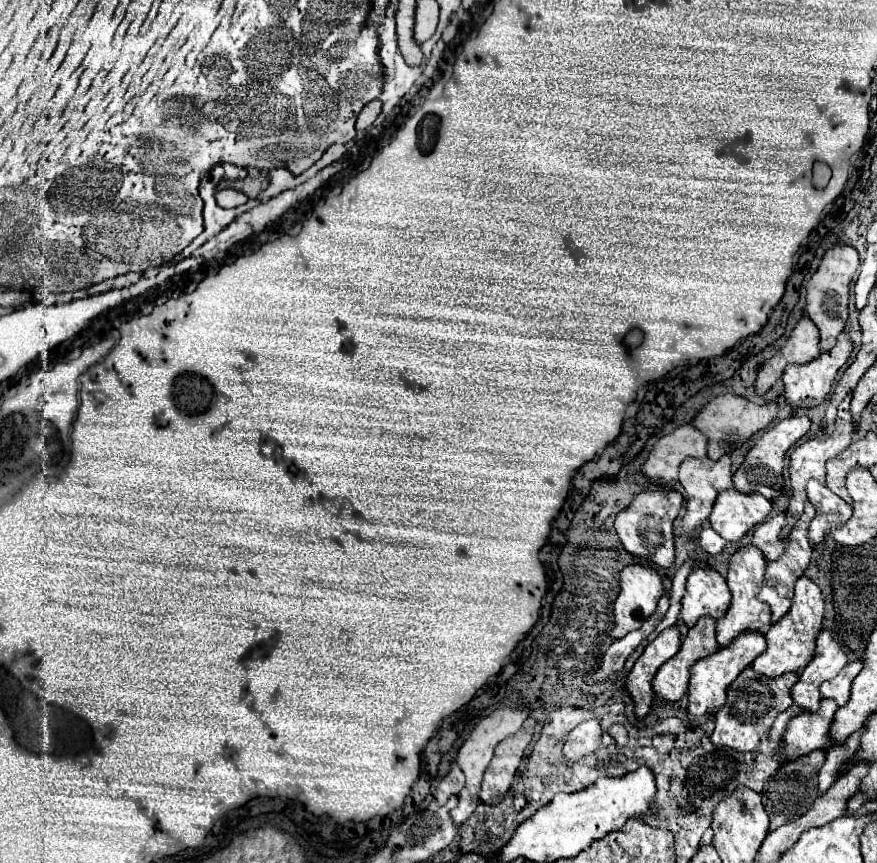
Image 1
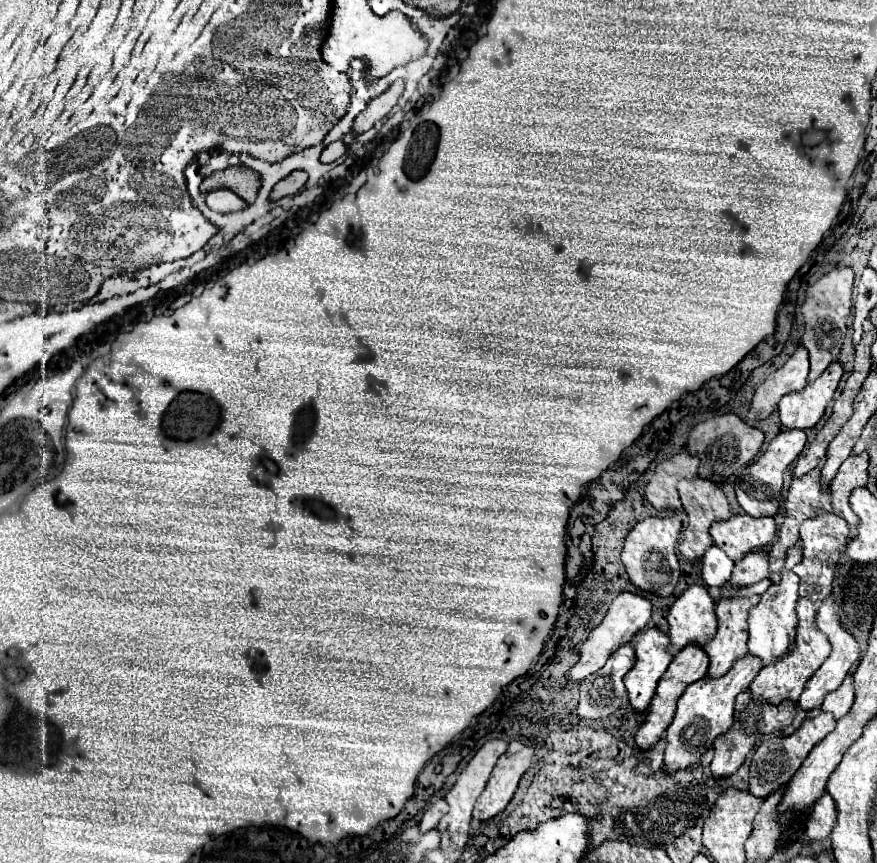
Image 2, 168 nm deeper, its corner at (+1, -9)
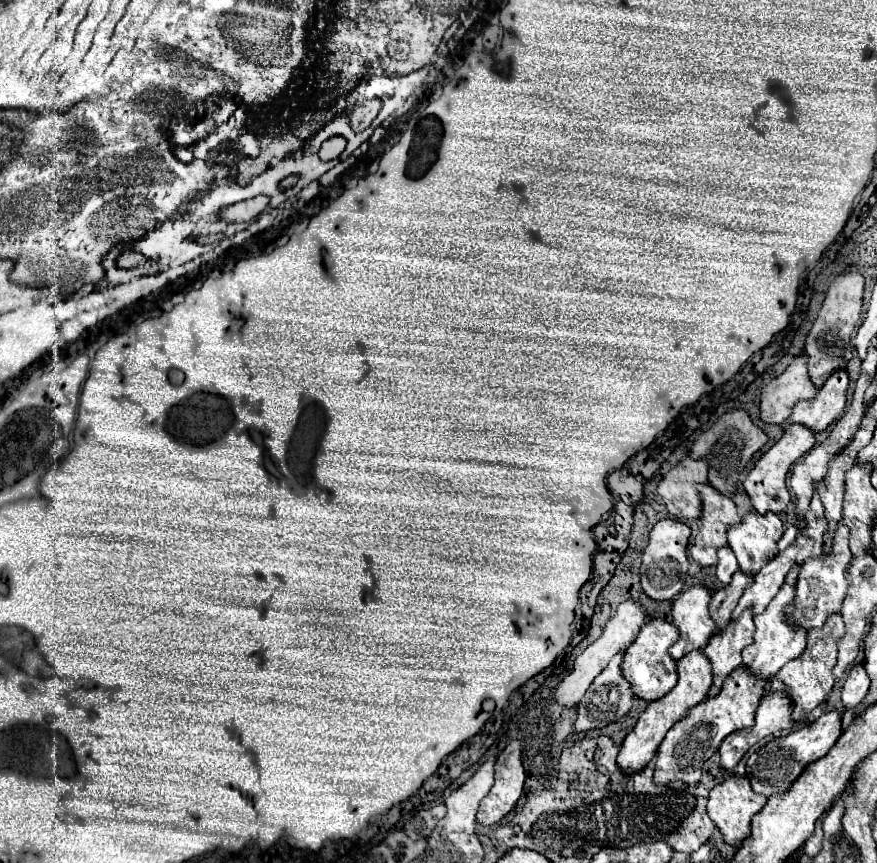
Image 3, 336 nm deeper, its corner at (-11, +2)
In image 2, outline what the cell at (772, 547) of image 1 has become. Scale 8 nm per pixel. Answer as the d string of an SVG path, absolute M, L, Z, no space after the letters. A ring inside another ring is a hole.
M766 548L750 552L746 558L742 558L734 566L734 572L730 576L730 584L734 584L734 586L750 586L750 584L760 582L764 578L770 578L768 558L770 558L770 552Z

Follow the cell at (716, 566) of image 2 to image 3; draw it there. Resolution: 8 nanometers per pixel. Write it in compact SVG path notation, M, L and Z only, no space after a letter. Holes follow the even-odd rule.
M722 547L718 551L718 565L716 565L716 577L722 581L722 583L730 583L732 575L738 571L738 561L736 561L736 555L732 553L730 547Z

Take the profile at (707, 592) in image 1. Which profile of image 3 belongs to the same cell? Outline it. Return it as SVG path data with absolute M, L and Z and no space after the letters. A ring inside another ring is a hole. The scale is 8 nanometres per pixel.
M690 587L672 603L672 623L680 631L680 639L668 649L676 661L692 649L702 649L714 635L714 621L708 613L710 591L706 587Z

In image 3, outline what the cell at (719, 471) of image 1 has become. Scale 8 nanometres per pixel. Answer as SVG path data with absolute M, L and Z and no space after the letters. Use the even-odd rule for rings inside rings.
M708 483L698 485L702 495L700 529L692 541L690 557L704 569L716 565L716 551L728 545L726 531L740 521L736 505L730 497L720 495Z

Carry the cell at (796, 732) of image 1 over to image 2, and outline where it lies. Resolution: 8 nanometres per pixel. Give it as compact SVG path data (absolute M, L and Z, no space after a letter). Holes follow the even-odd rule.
M820 712L814 718L806 718L800 728L784 738L766 738L754 752L752 758L752 766L750 766L750 794L758 796L758 798L766 798L770 792L774 792L776 788L784 786L790 782L790 778L794 776L794 772L800 768L800 764L804 762L804 758L810 754L810 750L826 736L830 734L832 728L832 714L824 714Z

